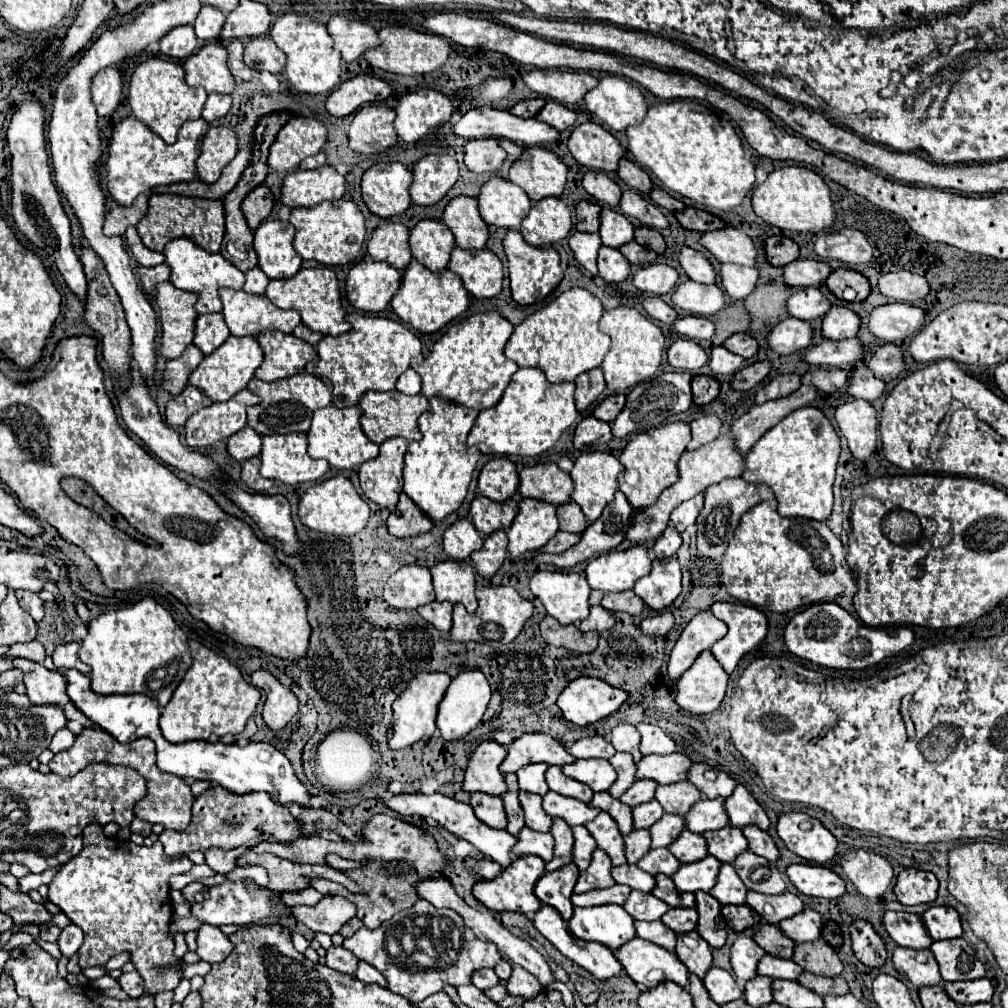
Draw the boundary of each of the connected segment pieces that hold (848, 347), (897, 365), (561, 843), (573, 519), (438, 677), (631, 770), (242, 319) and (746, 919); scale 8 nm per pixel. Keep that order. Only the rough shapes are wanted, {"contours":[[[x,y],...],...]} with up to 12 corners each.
{"contours":[[[858,338],[822,340],[802,360],[844,368],[862,358]],[[882,344],[868,368],[890,382],[904,370],[902,350]],[[554,820],[554,858],[546,870],[558,870],[572,862],[572,828]],[[576,502],[556,508],[560,530],[582,534],[588,526]],[[420,672],[392,704],[388,746],[400,750],[436,730],[446,672]],[[630,754],[610,758],[618,778],[610,796],[620,798],[636,780],[636,764]],[[222,288],[224,318],[234,336],[262,330],[290,334],[296,310],[266,296]],[[722,906],[722,918],[734,932],[760,924],[758,914],[742,906]]]}

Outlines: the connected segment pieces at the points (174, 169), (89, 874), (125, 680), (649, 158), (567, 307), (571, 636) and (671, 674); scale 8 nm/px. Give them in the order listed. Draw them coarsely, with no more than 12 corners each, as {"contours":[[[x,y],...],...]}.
{"contours":[[[136,118],[114,126],[106,184],[138,194],[196,178],[210,124],[186,122],[166,144]],[[84,828],[48,900],[84,932],[80,968],[128,952],[174,990],[172,875],[193,862]],[[150,596],[88,624],[96,694],[170,702],[192,664]],[[656,102],[626,130],[664,188],[734,210],[754,164],[732,124]],[[566,290],[516,326],[504,352],[574,382],[602,364],[600,300]],[[552,616],[540,622],[542,638],[572,652],[592,652],[598,632],[560,626]],[[698,612],[668,660],[668,678],[678,680],[702,650],[724,638],[726,624]]]}

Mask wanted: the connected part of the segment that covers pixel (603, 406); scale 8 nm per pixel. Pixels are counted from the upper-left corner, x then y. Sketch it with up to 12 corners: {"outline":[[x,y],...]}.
{"outline":[[624,394],[608,396],[592,416],[610,424],[624,408]]}

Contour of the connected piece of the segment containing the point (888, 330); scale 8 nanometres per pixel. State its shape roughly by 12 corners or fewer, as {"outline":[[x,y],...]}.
{"outline":[[884,304],[870,312],[868,332],[904,342],[924,326],[924,310]]}

